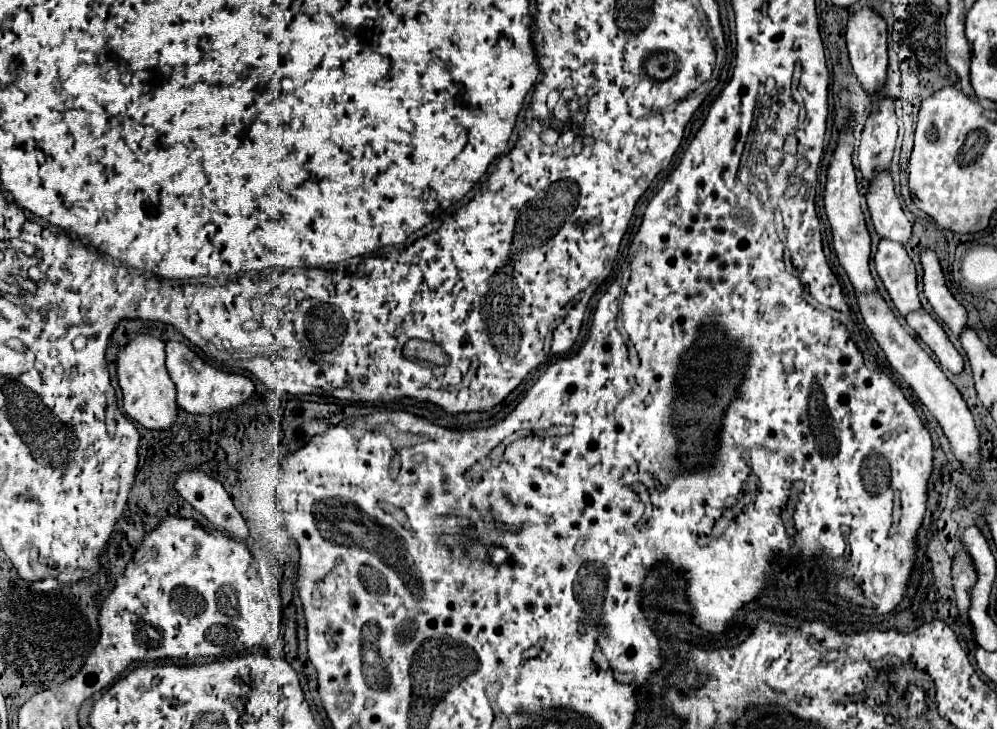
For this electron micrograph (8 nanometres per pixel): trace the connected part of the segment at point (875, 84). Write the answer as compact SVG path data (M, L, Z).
M863 6L857 12L849 16L847 30L845 30L845 42L849 50L849 60L853 66L853 72L857 74L857 80L865 88L869 96L873 96L885 82L887 76L887 24L885 20L871 8Z

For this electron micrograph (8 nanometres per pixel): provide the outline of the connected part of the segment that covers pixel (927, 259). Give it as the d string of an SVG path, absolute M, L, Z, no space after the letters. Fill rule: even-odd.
M919 248L919 258L923 266L923 294L933 306L935 314L949 326L949 330L959 336L967 328L967 310L953 298L945 286L945 278L939 266L939 258L931 248Z

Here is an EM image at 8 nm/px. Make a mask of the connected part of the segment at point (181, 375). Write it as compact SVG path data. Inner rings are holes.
M167 342L167 370L177 386L177 404L189 414L219 414L241 406L255 390L251 378L243 374L229 374L225 370L207 366L195 352L185 344Z

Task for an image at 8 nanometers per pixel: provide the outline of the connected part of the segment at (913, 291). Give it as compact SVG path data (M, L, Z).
M881 238L875 252L875 268L891 300L903 316L921 308L917 296L915 266L901 244Z

